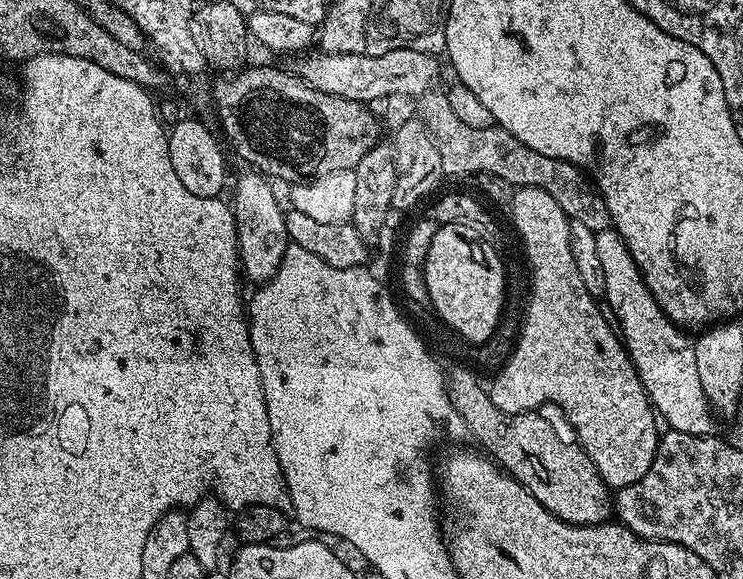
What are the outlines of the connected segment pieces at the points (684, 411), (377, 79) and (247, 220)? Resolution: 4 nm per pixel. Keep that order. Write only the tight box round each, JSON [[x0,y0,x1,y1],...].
[[596,230,714,436],[298,50,440,106],[230,170,290,285]]

